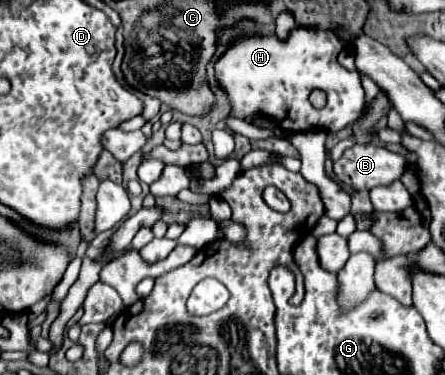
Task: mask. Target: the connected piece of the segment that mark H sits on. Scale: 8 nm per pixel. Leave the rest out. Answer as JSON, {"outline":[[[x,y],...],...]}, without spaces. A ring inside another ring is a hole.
{"outline":[[[297,25],[291,29],[289,37],[281,41],[275,33],[271,35],[241,35],[229,43],[227,51],[215,61],[215,77],[221,91],[227,95],[231,105],[231,117],[245,119],[249,115],[265,115],[271,117],[279,129],[283,131],[341,131],[351,125],[363,111],[365,91],[359,81],[359,73],[351,73],[337,63],[337,55],[343,49],[339,37],[331,31],[317,31],[313,27]],[[313,89],[321,89],[327,95],[327,105],[323,109],[313,109],[309,103],[309,95]]]}

